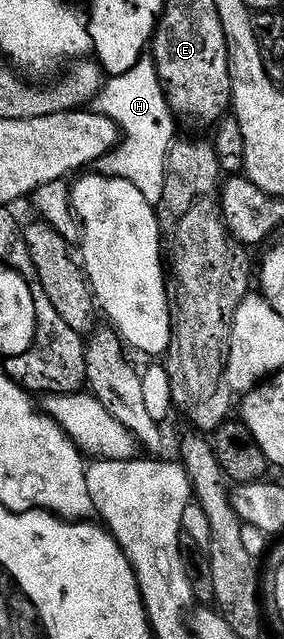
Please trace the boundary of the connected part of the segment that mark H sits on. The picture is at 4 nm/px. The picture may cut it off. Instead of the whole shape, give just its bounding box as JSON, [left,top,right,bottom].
[94,57,177,204]

